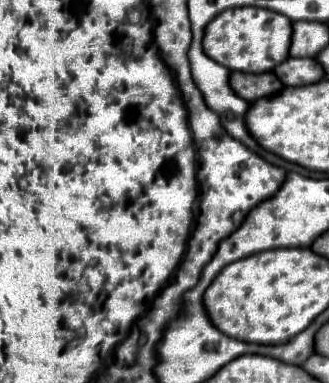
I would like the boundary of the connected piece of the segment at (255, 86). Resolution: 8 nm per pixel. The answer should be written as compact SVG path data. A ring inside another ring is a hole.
M230 72L230 88L248 102L254 102L264 96L278 94L284 86L272 72L248 74L248 72Z

